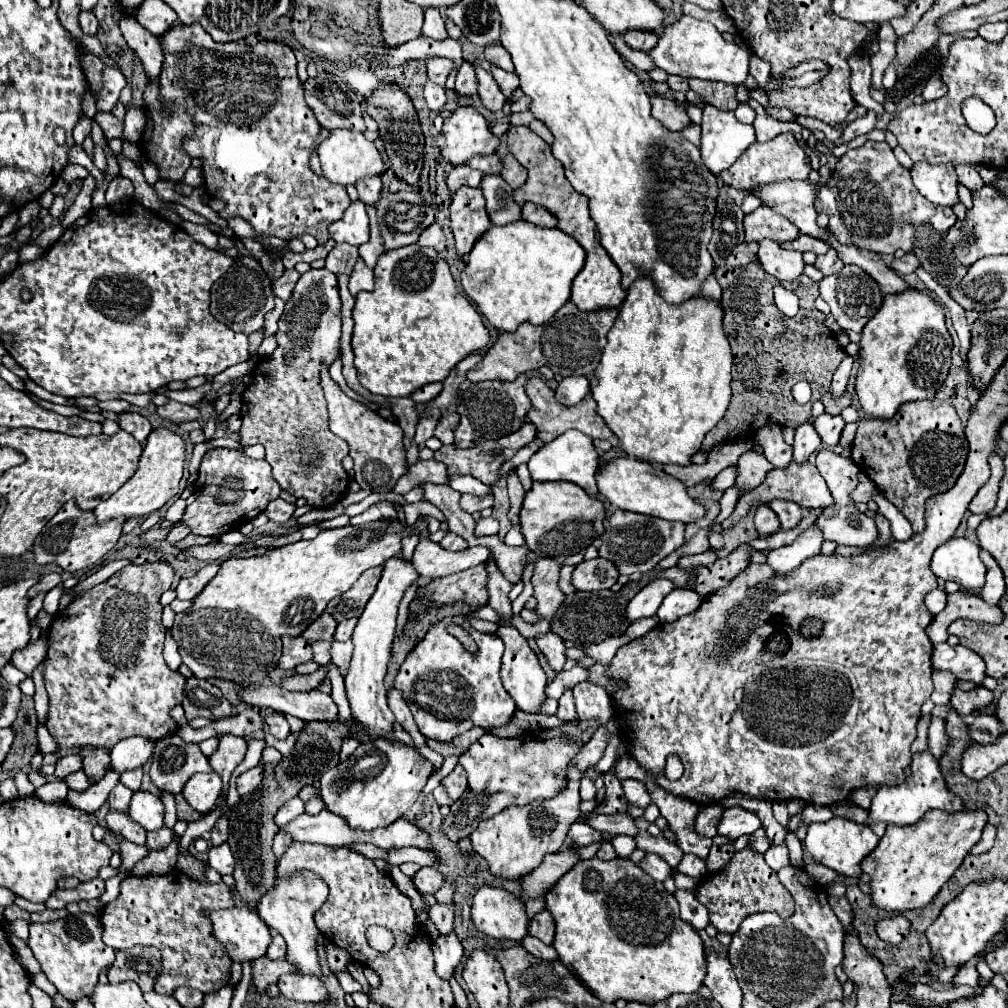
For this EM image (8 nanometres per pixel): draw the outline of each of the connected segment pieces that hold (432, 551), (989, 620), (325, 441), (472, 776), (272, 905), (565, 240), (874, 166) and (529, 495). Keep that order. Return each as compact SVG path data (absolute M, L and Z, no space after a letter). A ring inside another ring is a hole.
M424 530L424 534L420 534L420 542L414 550L412 562L420 576L432 580L432 578L440 578L440 576L448 576L448 574L456 574L456 572L474 568L480 562L486 562L488 558L490 558L490 550L484 546L466 548L462 552L444 550L436 542L432 542L430 532Z
M968 590L952 592L948 594L946 608L938 616L934 616L934 622L928 626L928 638L932 640L932 644L946 642L946 628L958 618L970 618L980 624L1002 624L1004 612L998 606L988 606L980 596Z
M312 268L304 272L292 292L292 298L286 302L278 324L278 348L270 358L258 362L258 368L252 370L252 384L242 394L240 442L246 446L262 444L266 448L266 460L272 466L272 474L282 490L294 494L296 498L306 498L314 508L328 508L340 502L348 492L348 474L342 468L342 458L348 454L348 444L328 430L328 410L320 388L320 364L332 364L340 354L340 296L336 276L326 268ZM286 350L294 352L292 364L284 362Z
M484 734L460 756L460 764L468 772L468 790L452 804L450 816L444 818L444 834L450 840L460 840L470 836L482 820L496 816L508 806L526 806L534 800L554 798L560 790L564 790L568 782L568 766L582 746L584 742L572 740L570 734L560 734L550 740L538 740L530 734L516 738Z
M302 872L286 880L276 880L276 886L272 892L268 892L260 902L258 902L258 914L260 918L280 932L280 936L286 940L288 952L286 960L296 966L296 974L304 976L316 976L324 980L324 974L320 970L320 958L318 958L318 928L314 924L314 912L324 904L328 896L328 886L314 874L314 872Z
M526 220L492 226L476 240L468 256L468 264L462 272L462 288L494 328L514 332L526 320L532 324L544 324L554 316L554 312L570 298L570 284L584 266L584 258L586 254L582 246L558 228L538 228Z
M866 140L864 146L848 150L836 164L836 172L818 192L816 212L830 216L830 232L846 246L860 246L878 254L894 254L898 248L914 252L918 228L928 226L932 232L946 234L956 222L950 206L928 202L912 184L910 170L904 168L888 142Z
M534 482L532 490L526 492L524 496L524 504L520 512L520 526L522 526L522 534L532 556L536 558L548 556L548 558L556 558L562 562L566 556L586 550L604 532L604 518L606 518L606 512L604 512L602 500L588 496L580 486L572 482Z

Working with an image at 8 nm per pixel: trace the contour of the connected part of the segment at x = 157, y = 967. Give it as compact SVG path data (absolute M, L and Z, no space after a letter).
M134 946L130 950L116 952L116 960L108 970L108 980L112 984L132 980L138 982L142 992L152 992L160 970L162 970L162 960L156 948Z

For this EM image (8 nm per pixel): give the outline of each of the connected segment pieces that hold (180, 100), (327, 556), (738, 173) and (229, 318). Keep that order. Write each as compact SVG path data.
M176 24L168 34L158 38L164 46L164 54L176 58L176 68L168 68L164 62L160 76L160 104L164 112L180 108L192 118L194 132L184 138L182 146L190 158L202 160L208 192L214 198L226 200L226 208L220 216L224 220L242 216L254 226L258 236L278 236L288 240L296 234L312 234L318 244L326 244L330 238L328 224L342 218L344 210L350 206L350 198L344 186L328 182L310 168L310 156L316 152L320 124L304 100L292 48L280 42L260 42L256 46L238 42L220 44L214 42L200 24Z
M374 522L362 526L344 526L322 530L314 540L300 540L276 548L264 556L228 558L220 572L206 584L186 612L176 614L172 636L178 642L182 664L186 664L196 678L220 678L240 686L260 686L268 674L278 666L282 654L282 634L300 636L338 594L346 592L364 570L384 564L402 550L402 536L406 528L398 522Z
M784 132L768 142L754 142L728 170L720 174L720 178L724 180L726 186L752 192L764 184L772 184L780 180L806 180L810 170L812 170L810 160L806 152L800 148L794 132Z
M236 256L228 272L212 286L212 314L218 322L230 326L234 332L252 334L264 326L264 314L274 306L272 282L262 270L260 262L250 256Z

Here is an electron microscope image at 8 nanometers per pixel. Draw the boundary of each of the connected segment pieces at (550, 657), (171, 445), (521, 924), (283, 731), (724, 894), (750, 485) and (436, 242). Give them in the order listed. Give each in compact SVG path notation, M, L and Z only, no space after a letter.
M548 632L548 634L540 636L540 638L536 638L536 644L542 650L542 654L546 656L552 670L556 674L562 672L564 664L566 664L566 646L564 646L564 642L554 632Z
M156 428L148 436L144 444L144 452L140 458L140 466L136 474L108 500L104 500L96 510L98 522L110 522L112 518L146 518L152 512L160 510L170 498L178 494L178 484L182 478L182 466L184 466L184 440L170 432L168 428Z
M482 886L472 900L472 922L478 932L496 940L520 940L528 934L524 904L502 888Z
M280 712L266 714L266 724L268 724L268 732L278 740L284 740L290 734L290 726Z
M752 846L736 852L726 868L708 874L696 888L696 900L710 912L710 924L724 934L736 934L742 920L756 912L776 912L782 918L794 914L794 900L790 892L780 884L776 872L764 862L764 856Z
M748 450L740 456L738 464L736 464L736 488L742 490L742 494L754 490L758 484L764 482L766 472L772 470L774 466L764 458L762 452L756 450Z
M430 224L422 234L420 234L420 240L418 240L420 246L430 246L430 248L436 248L438 252L446 248L446 238L444 238L444 232L440 228L440 224Z

